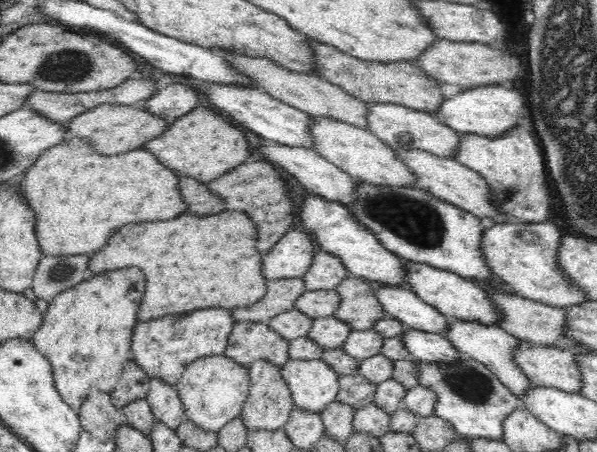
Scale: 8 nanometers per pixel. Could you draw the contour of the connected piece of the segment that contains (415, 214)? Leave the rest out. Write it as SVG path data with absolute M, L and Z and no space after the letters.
M358 181L356 202L347 207L354 218L370 229L387 250L404 260L450 271L462 278L471 278L472 281L499 280L490 271L490 265L482 255L482 232L485 228L480 219L425 190L376 186Z

